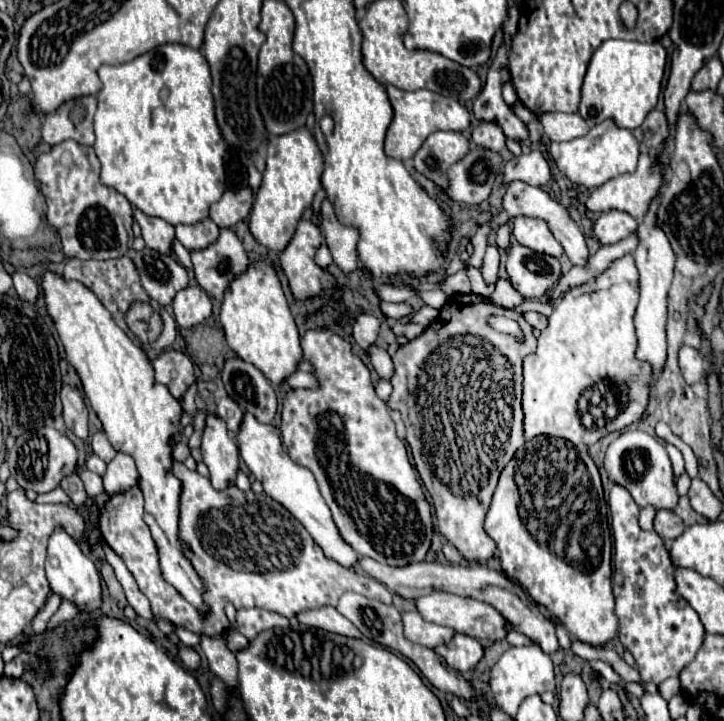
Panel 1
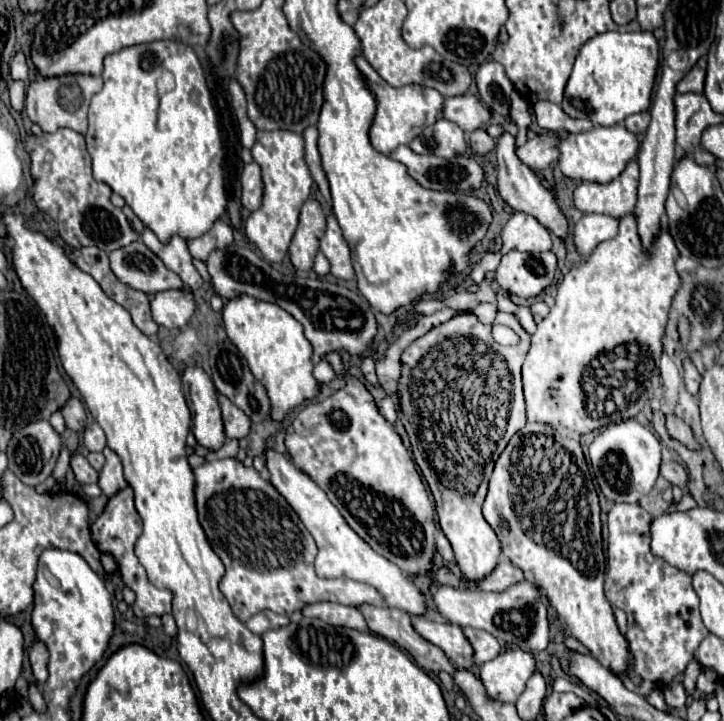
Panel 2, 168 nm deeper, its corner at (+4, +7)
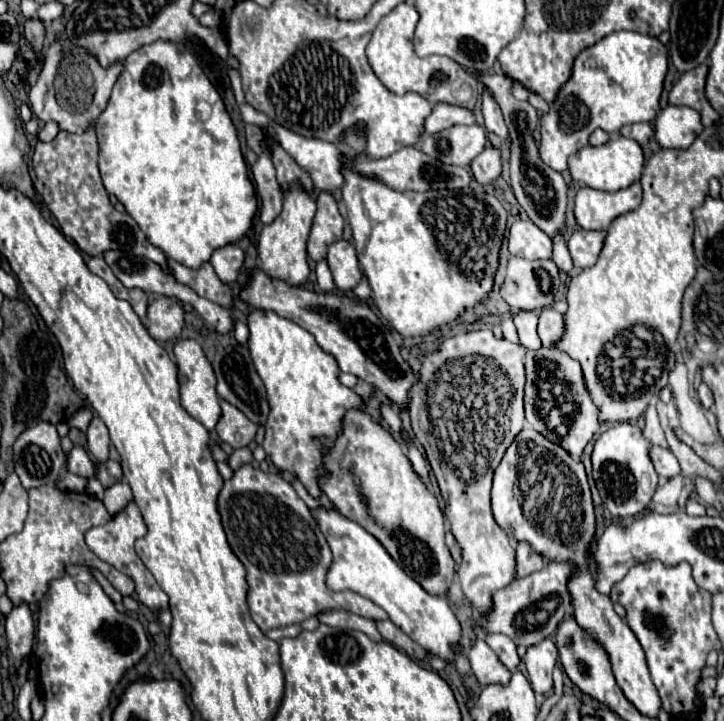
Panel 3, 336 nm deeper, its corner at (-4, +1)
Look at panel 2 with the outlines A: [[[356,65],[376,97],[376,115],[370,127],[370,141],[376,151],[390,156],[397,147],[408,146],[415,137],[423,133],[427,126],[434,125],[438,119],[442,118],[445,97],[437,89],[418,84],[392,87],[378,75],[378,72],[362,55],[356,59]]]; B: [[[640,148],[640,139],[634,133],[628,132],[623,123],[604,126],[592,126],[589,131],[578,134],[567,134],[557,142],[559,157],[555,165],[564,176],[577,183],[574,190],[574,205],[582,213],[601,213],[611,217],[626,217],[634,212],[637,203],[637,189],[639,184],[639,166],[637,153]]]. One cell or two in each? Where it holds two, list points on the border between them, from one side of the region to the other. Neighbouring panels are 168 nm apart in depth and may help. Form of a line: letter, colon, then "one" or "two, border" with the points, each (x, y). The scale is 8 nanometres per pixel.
A: one
B: two, border (634, 158), (611, 180), (606, 182), (579, 181), (577, 183)

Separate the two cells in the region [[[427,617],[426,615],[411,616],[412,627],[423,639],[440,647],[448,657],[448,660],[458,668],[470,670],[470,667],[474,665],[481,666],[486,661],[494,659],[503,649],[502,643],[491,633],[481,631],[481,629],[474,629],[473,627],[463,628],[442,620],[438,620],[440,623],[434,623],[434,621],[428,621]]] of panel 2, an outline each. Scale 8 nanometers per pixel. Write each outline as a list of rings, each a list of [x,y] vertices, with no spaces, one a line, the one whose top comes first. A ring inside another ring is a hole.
[[[411,616],[412,627],[423,639],[440,647],[448,660],[456,667],[468,669],[474,666],[472,646],[463,632],[463,627],[438,620],[440,623],[428,621],[428,616]]]
[[[464,627],[463,632],[468,644],[472,646],[473,662],[476,666],[491,661],[503,649],[502,643],[491,633],[473,627]]]

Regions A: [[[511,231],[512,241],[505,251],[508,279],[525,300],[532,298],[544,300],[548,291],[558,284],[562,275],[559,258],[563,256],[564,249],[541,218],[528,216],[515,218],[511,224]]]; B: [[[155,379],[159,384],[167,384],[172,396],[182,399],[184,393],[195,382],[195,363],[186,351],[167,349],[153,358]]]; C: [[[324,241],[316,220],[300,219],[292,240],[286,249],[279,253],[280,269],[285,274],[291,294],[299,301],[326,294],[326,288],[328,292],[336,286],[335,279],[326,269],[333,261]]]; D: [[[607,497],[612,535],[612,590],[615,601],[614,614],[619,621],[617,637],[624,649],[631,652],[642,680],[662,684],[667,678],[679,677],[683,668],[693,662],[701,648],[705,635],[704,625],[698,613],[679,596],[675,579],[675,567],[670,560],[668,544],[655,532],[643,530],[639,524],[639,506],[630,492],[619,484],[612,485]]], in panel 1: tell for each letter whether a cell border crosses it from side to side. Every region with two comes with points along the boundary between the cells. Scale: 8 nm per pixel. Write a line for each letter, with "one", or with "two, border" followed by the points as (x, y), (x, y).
A: two, border (512, 240), (534, 251), (546, 253), (558, 259)
B: one
C: two, border (323, 241), (316, 251), (314, 261), (318, 266), (326, 270)
D: one

